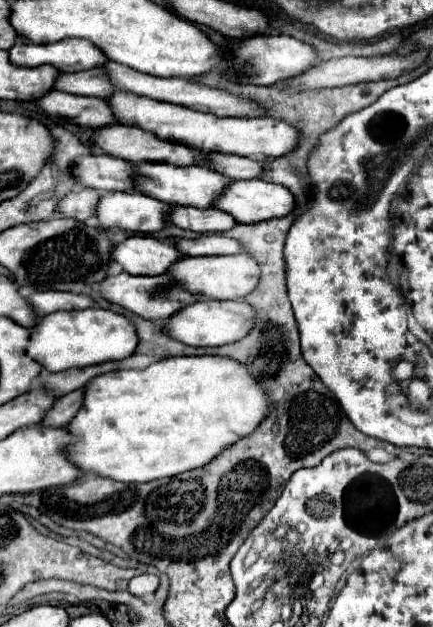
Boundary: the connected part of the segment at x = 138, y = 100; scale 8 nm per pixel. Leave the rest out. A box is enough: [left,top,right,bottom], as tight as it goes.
[106,91,298,159]

